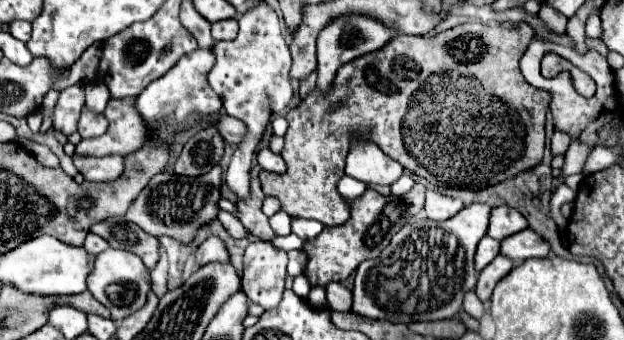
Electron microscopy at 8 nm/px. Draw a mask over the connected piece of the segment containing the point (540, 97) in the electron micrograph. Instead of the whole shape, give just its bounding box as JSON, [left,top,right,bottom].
[259,22,550,226]

